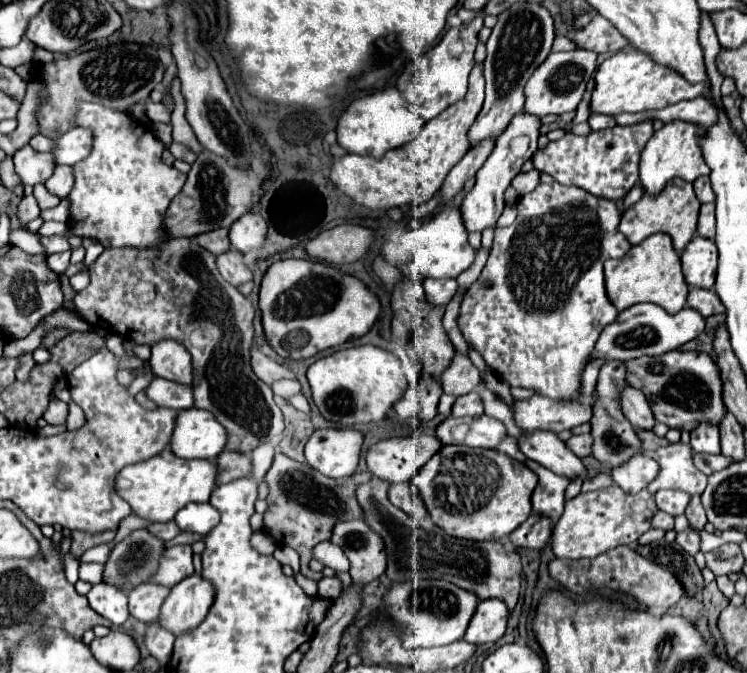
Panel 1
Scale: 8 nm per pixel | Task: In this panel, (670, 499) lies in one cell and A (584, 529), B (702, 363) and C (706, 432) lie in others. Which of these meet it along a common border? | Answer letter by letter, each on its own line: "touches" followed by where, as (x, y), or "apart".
A: touches (655, 502)
B: apart
C: apart

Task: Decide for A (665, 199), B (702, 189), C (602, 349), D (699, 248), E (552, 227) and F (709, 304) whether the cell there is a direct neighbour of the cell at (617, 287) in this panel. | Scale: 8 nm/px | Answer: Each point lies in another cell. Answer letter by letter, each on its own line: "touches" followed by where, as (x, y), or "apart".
A: touches (660, 232)
B: apart
C: touches (638, 303)
D: touches (682, 272)
E: touches (603, 278)
F: touches (687, 296)

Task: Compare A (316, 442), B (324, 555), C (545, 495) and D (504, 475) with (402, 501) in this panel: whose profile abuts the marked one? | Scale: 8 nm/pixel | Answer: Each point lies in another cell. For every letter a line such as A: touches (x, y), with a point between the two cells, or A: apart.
A: apart
B: apart
C: apart
D: touches (420, 498)

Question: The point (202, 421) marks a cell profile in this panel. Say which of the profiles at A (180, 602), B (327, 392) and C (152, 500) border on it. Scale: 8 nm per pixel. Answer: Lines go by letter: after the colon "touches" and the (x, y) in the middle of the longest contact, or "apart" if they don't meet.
A: apart
B: apart
C: touches (189, 458)

